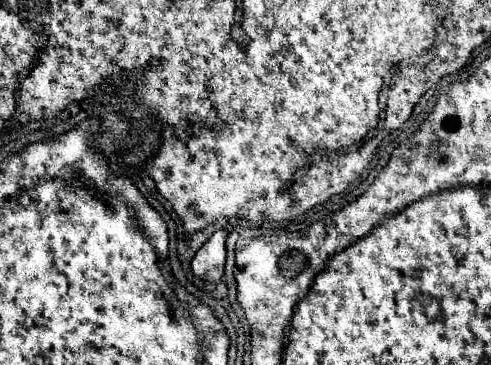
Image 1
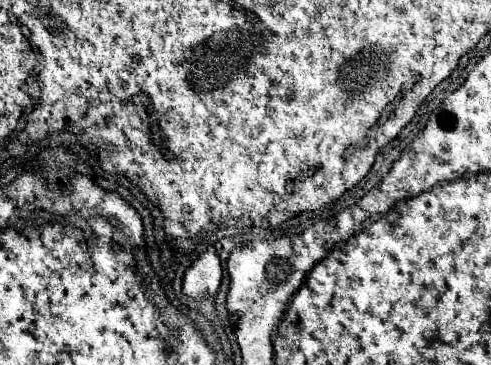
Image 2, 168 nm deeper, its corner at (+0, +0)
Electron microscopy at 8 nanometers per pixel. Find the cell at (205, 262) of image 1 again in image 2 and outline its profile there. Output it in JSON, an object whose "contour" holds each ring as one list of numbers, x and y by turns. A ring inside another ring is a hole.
{"contour":[[213,248,205,250,183,276,183,294,193,300,215,298,221,284,221,260]]}

